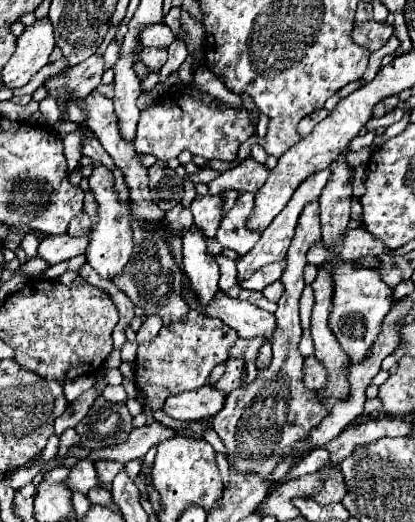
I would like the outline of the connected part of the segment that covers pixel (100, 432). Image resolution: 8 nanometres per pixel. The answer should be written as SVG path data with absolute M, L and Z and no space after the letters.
M102 396L96 398L88 416L76 424L80 446L86 450L100 450L110 444L122 444L132 430L132 416L126 404L108 402Z

